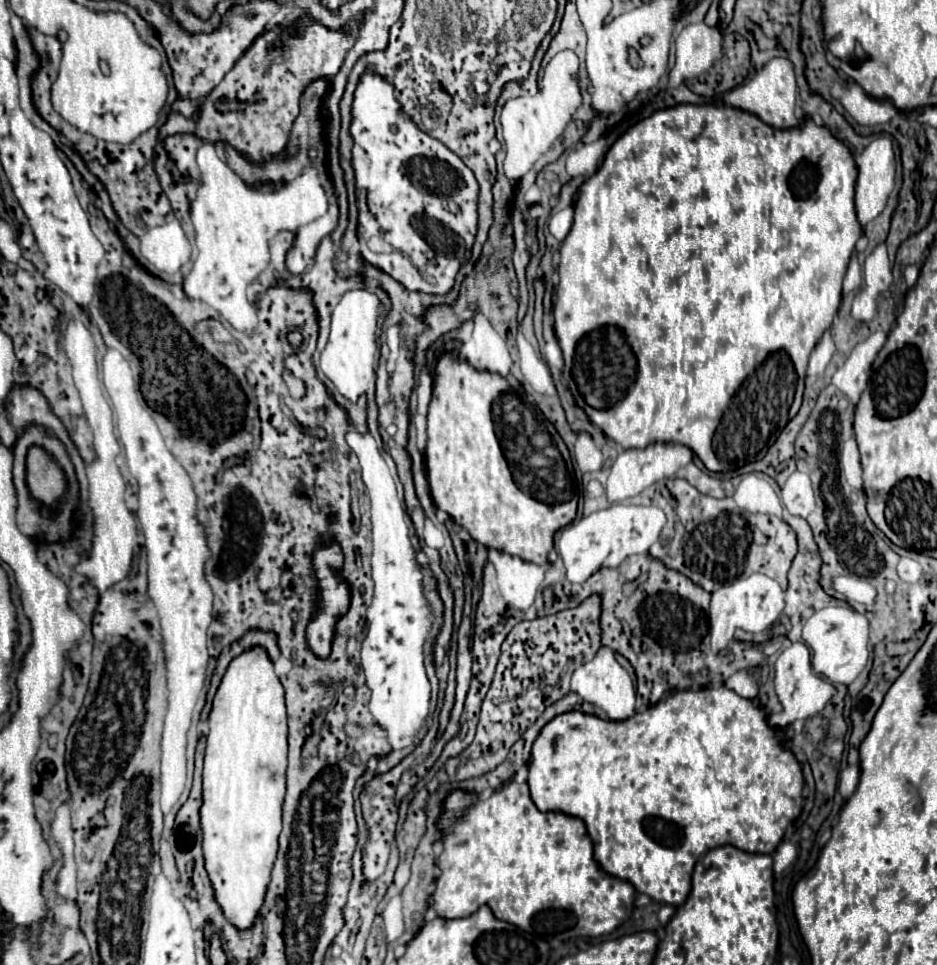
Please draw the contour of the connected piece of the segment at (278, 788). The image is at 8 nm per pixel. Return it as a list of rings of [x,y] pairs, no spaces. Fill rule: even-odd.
[[[251,647],[233,657],[213,697],[209,713],[209,735],[203,759],[203,805],[199,809],[203,829],[203,859],[215,901],[225,919],[239,931],[251,929],[265,901],[271,869],[279,851],[281,809],[285,799],[287,769],[287,715],[283,685],[263,647]]]

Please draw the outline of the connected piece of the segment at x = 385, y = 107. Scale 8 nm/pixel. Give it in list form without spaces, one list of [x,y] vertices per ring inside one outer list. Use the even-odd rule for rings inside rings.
[[[373,71],[361,75],[361,83],[353,99],[353,169],[357,197],[367,203],[367,211],[359,213],[357,237],[361,243],[361,255],[371,265],[383,269],[393,279],[403,283],[411,291],[445,295],[455,285],[455,275],[461,265],[471,257],[471,247],[477,235],[477,199],[479,185],[473,171],[441,141],[423,133],[409,117],[403,117],[395,93],[387,81]],[[369,239],[381,239],[385,251],[373,251]]]

